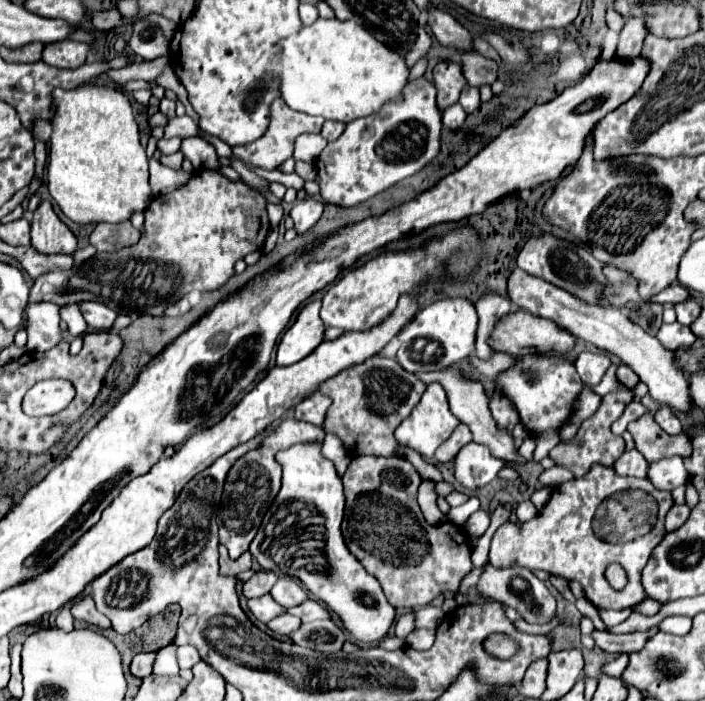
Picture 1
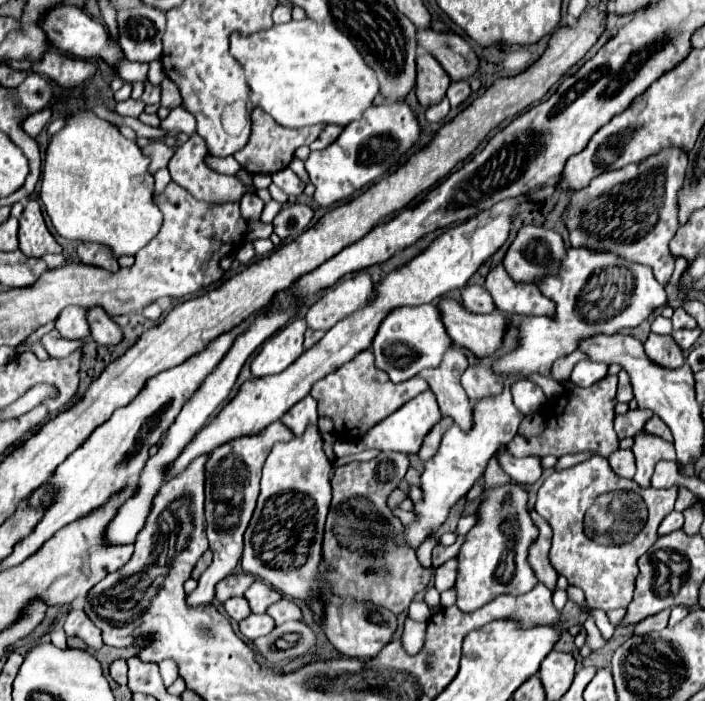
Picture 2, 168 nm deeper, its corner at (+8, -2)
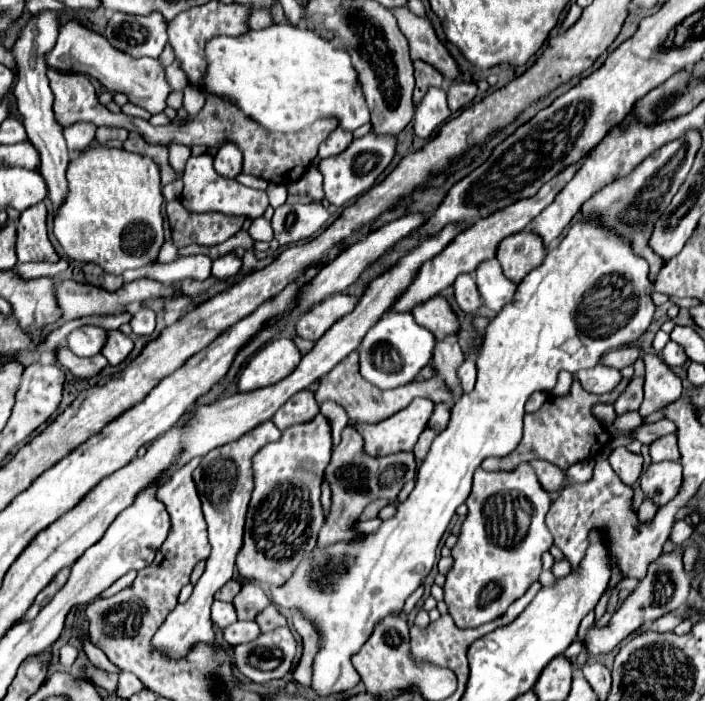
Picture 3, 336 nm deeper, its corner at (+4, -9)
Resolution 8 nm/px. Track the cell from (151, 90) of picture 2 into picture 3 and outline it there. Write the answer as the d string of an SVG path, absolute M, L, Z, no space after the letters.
M67 22L61 26L57 44L49 54L45 54L45 62L53 70L61 72L81 72L99 80L109 92L127 94L129 102L145 108L149 114L159 114L165 110L165 100L171 94L171 86L165 78L165 68L155 58L131 58L129 54L113 48L105 36L83 28L79 22Z

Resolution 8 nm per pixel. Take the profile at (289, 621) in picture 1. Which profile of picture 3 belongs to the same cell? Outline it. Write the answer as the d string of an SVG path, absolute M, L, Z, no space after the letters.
M233 622L229 626L223 628L223 638L227 644L235 646L235 644L243 644L243 642L251 642L259 636L259 626L255 622Z

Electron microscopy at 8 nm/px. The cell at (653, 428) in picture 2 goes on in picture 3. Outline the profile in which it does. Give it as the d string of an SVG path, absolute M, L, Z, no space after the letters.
M669 434L659 440L655 440L651 446L651 460L653 462L663 462L663 460L679 460L681 454L677 450L677 436Z

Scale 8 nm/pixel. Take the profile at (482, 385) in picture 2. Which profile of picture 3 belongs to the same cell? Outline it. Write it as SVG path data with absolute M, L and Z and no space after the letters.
M467 358L459 370L457 370L457 376L459 376L459 382L461 382L461 388L465 392L471 392L473 386L475 386L475 378L477 378L477 370L475 370L475 362L471 358Z

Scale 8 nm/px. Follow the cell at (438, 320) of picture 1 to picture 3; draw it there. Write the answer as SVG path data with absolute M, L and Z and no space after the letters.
M385 312L381 320L367 332L359 346L359 366L361 376L381 390L391 390L409 384L415 374L431 362L435 346L435 336L419 326L409 312Z

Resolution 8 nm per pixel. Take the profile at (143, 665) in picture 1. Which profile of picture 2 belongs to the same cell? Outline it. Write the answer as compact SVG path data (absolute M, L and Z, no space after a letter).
M123 659L113 661L111 667L109 667L111 677L113 677L119 685L127 685L127 671L129 671L129 667L127 667L127 661L123 661Z

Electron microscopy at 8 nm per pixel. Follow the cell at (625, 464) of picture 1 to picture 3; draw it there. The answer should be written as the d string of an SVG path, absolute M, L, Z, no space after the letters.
M617 448L617 450L613 450L609 454L609 464L615 470L615 474L621 478L621 482L631 486L641 474L643 456L641 454L633 454L627 448Z

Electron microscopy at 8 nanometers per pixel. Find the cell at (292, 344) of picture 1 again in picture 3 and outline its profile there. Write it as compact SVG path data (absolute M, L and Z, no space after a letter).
M275 338L243 364L237 378L237 390L249 392L271 386L289 376L297 368L299 360L301 354L295 348L293 340Z

